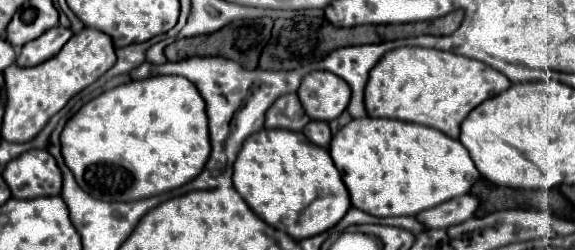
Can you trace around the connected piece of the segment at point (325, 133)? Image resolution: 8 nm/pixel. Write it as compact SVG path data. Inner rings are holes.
M309 121L307 127L303 129L303 135L319 147L329 147L331 143L331 129L327 121Z

